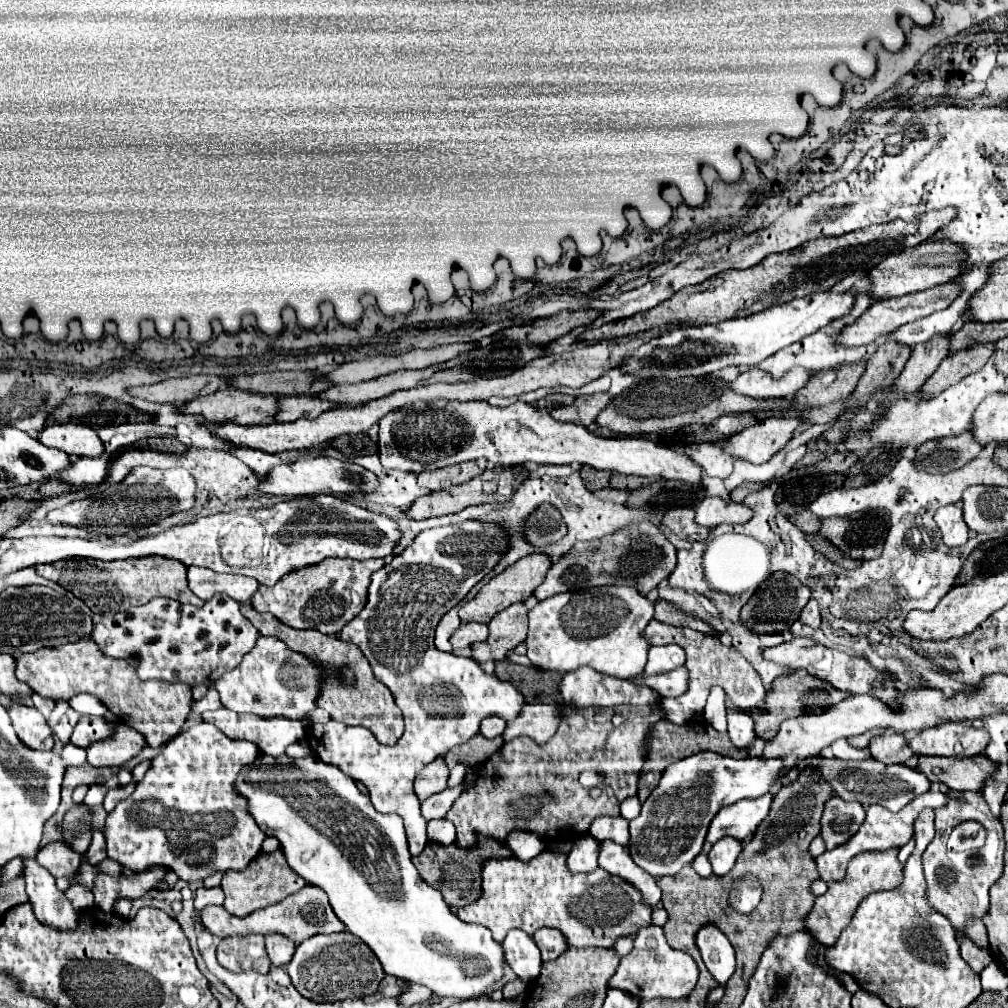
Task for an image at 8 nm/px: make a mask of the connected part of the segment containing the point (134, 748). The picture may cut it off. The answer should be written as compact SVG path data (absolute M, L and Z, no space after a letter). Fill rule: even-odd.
M118 726L114 734L102 742L88 746L88 762L92 766L122 766L146 746L146 738L130 726Z

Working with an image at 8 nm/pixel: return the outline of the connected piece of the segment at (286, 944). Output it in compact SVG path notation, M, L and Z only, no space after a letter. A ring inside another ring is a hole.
M280 934L266 936L266 952L268 952L268 958L274 968L286 966L294 954L294 948L296 948L294 942L282 938Z

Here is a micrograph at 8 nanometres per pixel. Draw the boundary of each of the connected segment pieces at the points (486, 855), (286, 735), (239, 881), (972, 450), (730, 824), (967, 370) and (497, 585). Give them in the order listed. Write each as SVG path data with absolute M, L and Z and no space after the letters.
M480 838L480 844L470 850L462 850L456 844L444 846L438 842L428 842L424 854L420 854L418 858L412 858L412 862L414 862L416 870L420 872L420 876L430 886L434 886L436 890L442 892L448 906L460 908L460 906L476 902L482 896L482 866L484 866L484 862L504 860L504 858L512 858L512 856L514 854L506 844L494 842L492 838Z
M220 708L220 710L214 710L214 712L204 712L202 718L204 718L204 722L210 722L218 730L222 730L226 736L232 736L234 740L250 740L250 742L258 744L260 752L264 752L268 756L284 754L284 750L290 744L294 744L294 742L298 742L300 738L306 736L306 732L304 732L304 728L298 720L288 720L288 718L283 717L258 718L256 714L238 714L238 712Z
M278 848L278 850L270 852L270 854L268 852L260 852L244 870L238 870L238 872L236 870L228 870L222 876L222 884L220 884L220 888L226 894L224 908L228 908L231 914L238 917L247 916L258 910L258 908L266 908L266 906L278 904L288 894L294 894L296 890L302 890L306 886L310 886L310 884L288 866L282 848Z
M964 432L960 436L952 436L952 438L940 438L940 440L928 440L924 442L918 450L916 450L916 466L924 466L926 472L930 474L946 474L952 472L956 468L962 468L970 458L976 458L978 452L982 448L978 448L978 444L972 440L970 432Z
M764 794L756 800L742 800L734 806L724 806L712 820L706 842L714 844L724 836L734 836L738 840L746 840L748 834L754 834L756 826L766 818L770 810L772 794Z
M990 342L990 344L982 344L982 346L970 348L966 352L958 352L958 354L944 358L942 364L938 366L938 370L922 386L922 390L920 390L922 396L918 398L918 402L934 398L934 396L942 394L946 388L958 384L964 376L978 372L986 364L986 360L992 356L992 352L994 352L994 344Z
M536 552L536 554L530 554L530 556L522 558L522 560L518 560L516 564L508 566L502 574L492 578L486 586L482 586L482 590L470 602L466 602L460 608L460 618L464 622L488 624L506 606L510 606L514 602L526 602L534 594L534 590L542 584L542 580L546 578L546 572L550 570L550 566L552 566L552 560L546 554L542 554L542 552Z

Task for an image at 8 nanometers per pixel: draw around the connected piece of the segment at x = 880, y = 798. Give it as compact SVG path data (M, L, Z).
M818 756L818 766L812 770L812 780L828 782L830 788L834 790L834 794L846 802L860 802L862 806L880 804L890 812L898 812L914 798L928 792L930 784L932 784L924 772L904 766L904 764L884 766L880 762L874 762L872 758L870 760L840 760L836 756L832 756L832 758Z

